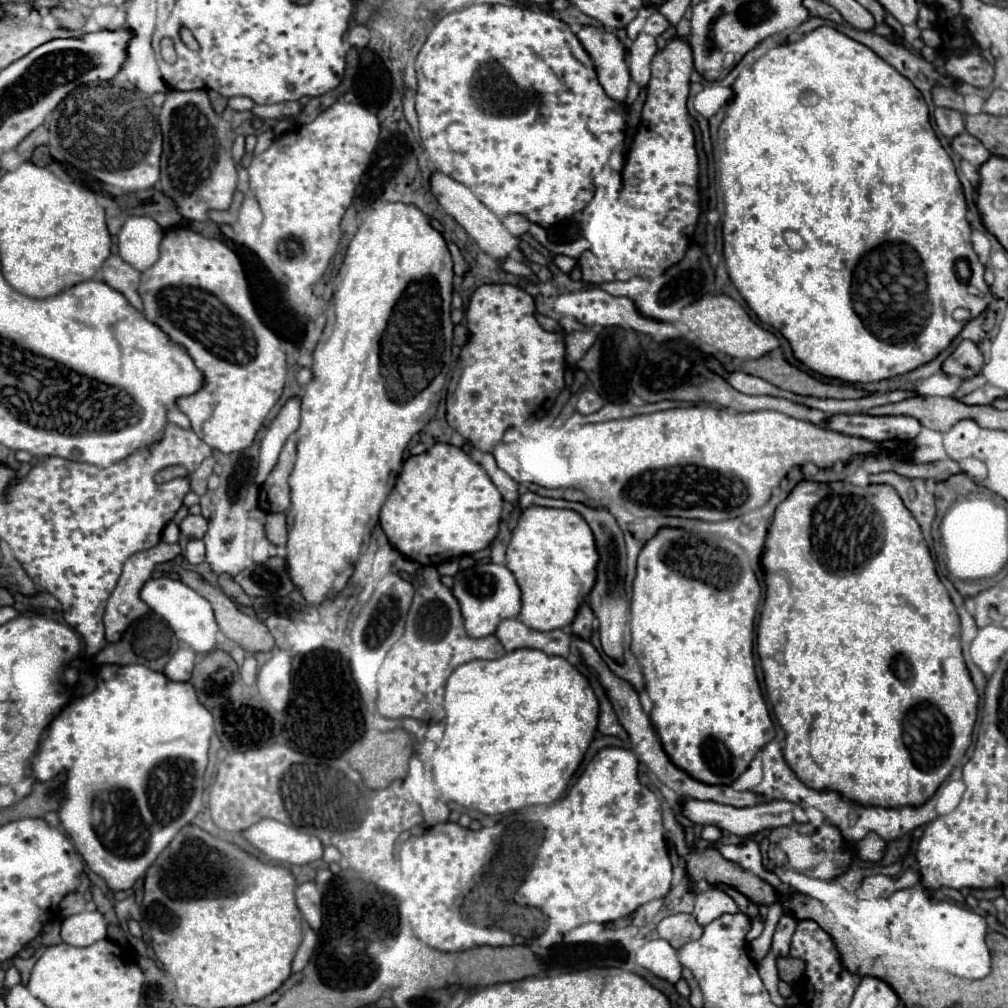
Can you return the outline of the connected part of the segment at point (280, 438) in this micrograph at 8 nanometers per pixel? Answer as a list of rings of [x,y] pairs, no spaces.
[[[290,399],[280,409],[270,427],[264,431],[264,437],[260,441],[260,465],[256,485],[262,485],[262,481],[266,481],[266,477],[272,473],[274,465],[278,463],[278,455],[284,441],[298,429],[298,423],[300,423],[300,401]]]

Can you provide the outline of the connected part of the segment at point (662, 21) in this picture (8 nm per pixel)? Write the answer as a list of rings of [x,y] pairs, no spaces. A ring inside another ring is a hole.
[[[656,11],[652,17],[646,19],[646,23],[644,23],[644,27],[642,27],[642,33],[652,35],[652,37],[658,37],[658,35],[662,35],[668,27],[670,27],[670,23],[666,21],[666,17]]]

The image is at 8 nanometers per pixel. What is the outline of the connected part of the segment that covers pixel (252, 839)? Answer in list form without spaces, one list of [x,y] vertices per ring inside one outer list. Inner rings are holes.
[[[260,819],[240,835],[268,859],[288,863],[288,865],[306,865],[322,857],[322,843],[318,837],[288,827],[274,819]]]

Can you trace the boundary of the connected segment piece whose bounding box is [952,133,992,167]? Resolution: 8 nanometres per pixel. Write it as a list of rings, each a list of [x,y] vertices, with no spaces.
[[[962,133],[962,135],[954,137],[952,149],[954,149],[956,153],[960,153],[962,159],[970,161],[974,167],[984,165],[984,163],[992,157],[992,153],[990,153],[976,137],[972,137],[972,135],[968,135],[968,133]]]

